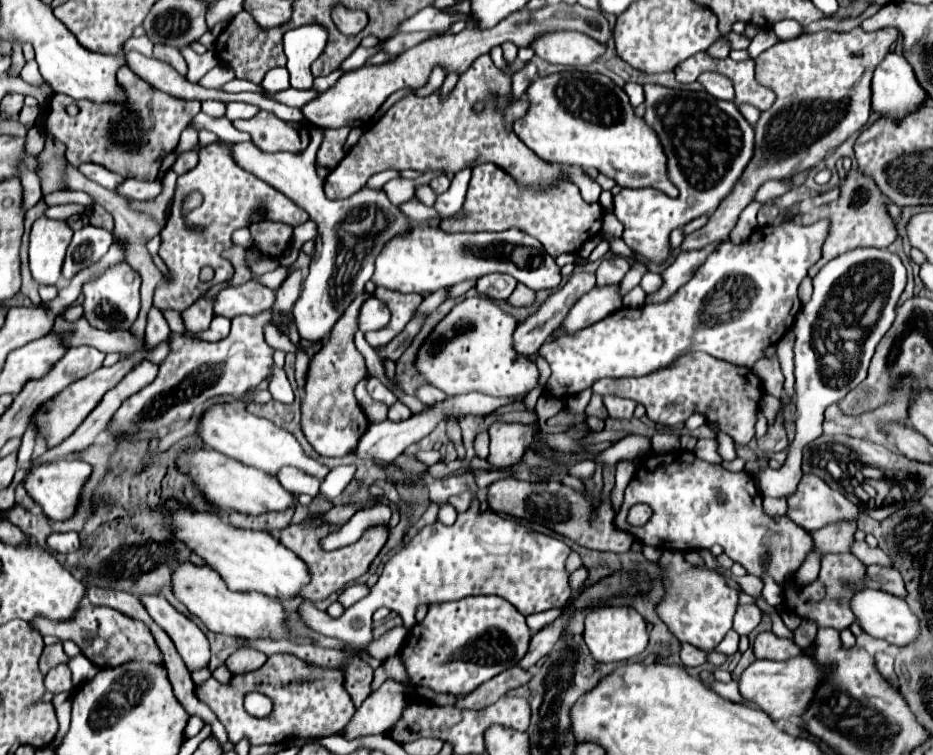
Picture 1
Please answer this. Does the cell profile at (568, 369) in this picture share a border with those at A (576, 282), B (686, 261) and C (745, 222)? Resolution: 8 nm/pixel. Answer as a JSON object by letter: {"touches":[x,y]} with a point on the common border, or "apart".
{"A":{"touches":[539,348]},"B":{"touches":[685,282]},"C":{"touches":[744,239]}}

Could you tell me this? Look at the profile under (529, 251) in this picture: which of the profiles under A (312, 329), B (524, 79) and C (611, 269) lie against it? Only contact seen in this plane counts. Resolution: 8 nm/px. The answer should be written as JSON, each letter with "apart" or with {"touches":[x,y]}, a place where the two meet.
{"A":{"touches":[381,249]},"B":"apart","C":"apart"}

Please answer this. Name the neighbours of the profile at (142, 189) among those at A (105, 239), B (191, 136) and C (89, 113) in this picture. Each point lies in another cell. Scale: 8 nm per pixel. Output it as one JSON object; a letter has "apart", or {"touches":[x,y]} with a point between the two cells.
{"A":"apart","B":"apart","C":{"touches":[141,180]}}

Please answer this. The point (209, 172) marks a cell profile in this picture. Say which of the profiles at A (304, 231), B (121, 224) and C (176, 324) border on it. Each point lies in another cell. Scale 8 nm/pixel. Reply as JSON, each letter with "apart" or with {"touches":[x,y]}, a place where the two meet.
{"A":{"touches":[301,224]},"B":{"touches":[153,293]},"C":{"touches":[172,309]}}

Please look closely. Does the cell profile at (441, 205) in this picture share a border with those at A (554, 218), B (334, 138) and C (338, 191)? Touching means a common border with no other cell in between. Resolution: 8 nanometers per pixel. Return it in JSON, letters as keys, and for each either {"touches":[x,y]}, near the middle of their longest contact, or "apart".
{"A":{"touches":[467,188]},"B":"apart","C":{"touches":[463,169]}}

